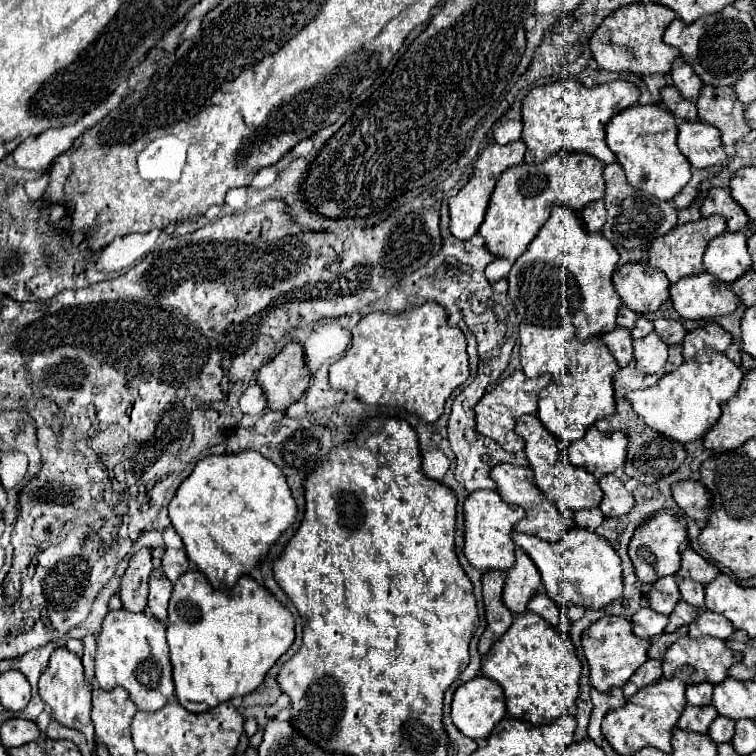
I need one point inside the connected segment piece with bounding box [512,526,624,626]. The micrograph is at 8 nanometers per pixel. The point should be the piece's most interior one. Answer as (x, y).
(583, 569)

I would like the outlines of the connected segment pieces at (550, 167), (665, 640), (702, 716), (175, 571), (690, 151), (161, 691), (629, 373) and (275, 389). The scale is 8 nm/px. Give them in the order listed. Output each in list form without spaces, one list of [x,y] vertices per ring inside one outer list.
[[[560,150],[542,164],[520,164],[508,168],[496,182],[490,196],[490,206],[486,210],[486,220],[478,230],[486,242],[486,248],[494,256],[504,256],[514,262],[522,252],[526,252],[528,244],[550,218],[554,206],[562,204],[580,212],[586,204],[604,196],[602,168],[604,164],[600,160],[566,150]]]
[[[686,626],[678,628],[674,634],[666,634],[666,632],[664,632],[664,634],[656,636],[656,638],[650,638],[648,656],[650,656],[650,658],[656,658],[656,660],[662,660],[664,654],[666,654],[666,650],[668,650],[668,646],[670,646],[672,642],[676,642],[678,638],[682,638],[682,636],[688,636],[688,628],[686,628]]]
[[[686,706],[686,710],[682,712],[680,720],[678,720],[678,728],[680,730],[688,730],[688,732],[698,732],[698,734],[708,734],[708,728],[712,724],[712,720],[718,716],[716,708],[712,706]]]
[[[168,548],[162,556],[162,570],[170,582],[176,582],[184,572],[188,572],[188,556],[184,550]]]
[[[680,122],[678,148],[694,168],[710,168],[726,162],[720,144],[720,130],[704,122]]]
[[[112,610],[102,622],[96,652],[96,682],[102,690],[122,686],[130,692],[134,704],[142,712],[158,712],[174,698],[172,666],[166,642],[166,626],[148,614],[132,614],[126,610]]]
[[[630,362],[626,368],[622,368],[616,378],[614,378],[614,396],[626,396],[628,392],[632,390],[638,390],[638,388],[648,388],[648,386],[654,386],[658,382],[660,376],[654,376],[654,374],[640,374],[636,368],[634,368],[634,362]]]
[[[296,342],[286,344],[272,362],[260,368],[256,382],[260,382],[266,394],[268,408],[272,412],[286,412],[290,404],[304,396],[310,384],[302,346]]]

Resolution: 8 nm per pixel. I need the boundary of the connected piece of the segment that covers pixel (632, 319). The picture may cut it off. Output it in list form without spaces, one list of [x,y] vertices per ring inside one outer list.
[[[622,306],[622,308],[620,308],[620,312],[618,312],[618,320],[616,320],[616,322],[618,322],[618,326],[632,330],[632,328],[634,328],[634,324],[636,324],[636,320],[638,320],[638,314],[636,314],[634,310],[630,310],[630,308]]]

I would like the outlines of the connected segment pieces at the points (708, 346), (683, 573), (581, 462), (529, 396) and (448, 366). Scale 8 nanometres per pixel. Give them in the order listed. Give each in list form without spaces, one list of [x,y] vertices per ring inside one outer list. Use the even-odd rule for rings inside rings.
[[[708,322],[692,332],[688,332],[688,336],[684,338],[684,350],[682,356],[684,360],[694,358],[700,350],[714,350],[714,352],[726,352],[726,348],[732,344],[732,336],[720,328],[714,322]]]
[[[688,546],[682,550],[682,568],[678,570],[678,576],[696,580],[700,584],[710,584],[718,576],[718,568]]]
[[[592,426],[582,440],[570,444],[567,449],[568,460],[574,466],[586,468],[596,478],[602,478],[624,466],[626,446],[628,438],[624,432],[606,434]]]
[[[522,370],[514,372],[510,378],[506,378],[504,382],[500,382],[492,392],[488,392],[474,408],[476,412],[476,430],[482,436],[488,436],[492,440],[496,440],[506,452],[520,452],[524,448],[522,436],[518,436],[514,432],[514,424],[520,416],[536,412],[538,408],[538,394],[540,390],[550,382],[550,376],[538,376],[538,378],[528,378]]]
[[[426,302],[402,314],[374,312],[364,316],[352,330],[352,344],[340,360],[330,366],[330,388],[352,392],[360,402],[374,406],[388,406],[416,414],[426,424],[436,424],[444,412],[448,396],[468,380],[470,366],[466,354],[466,338],[460,328],[446,324],[446,312],[436,302]]]

